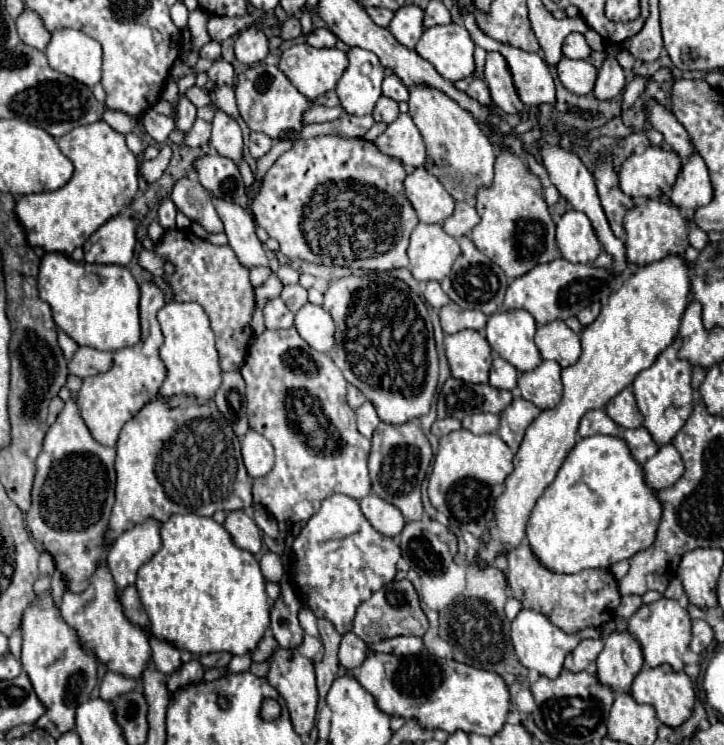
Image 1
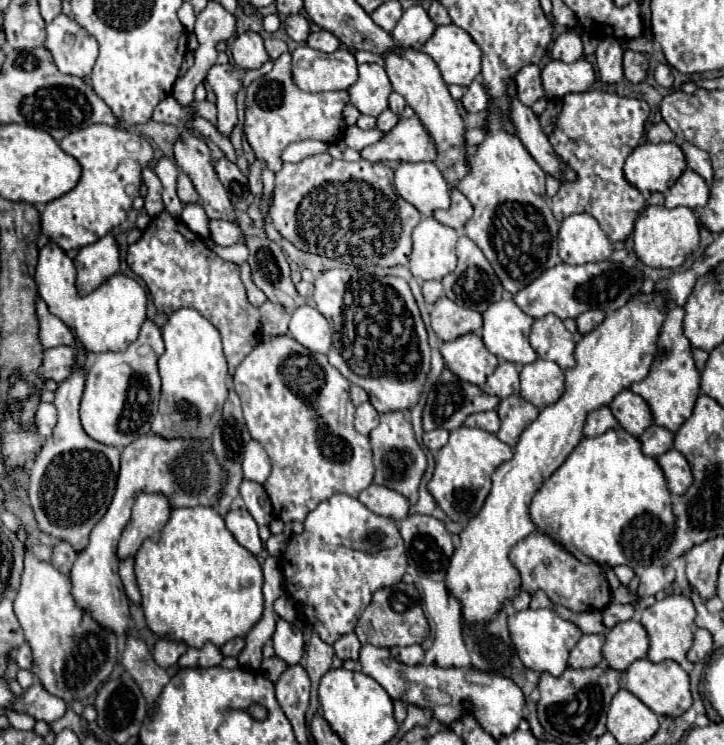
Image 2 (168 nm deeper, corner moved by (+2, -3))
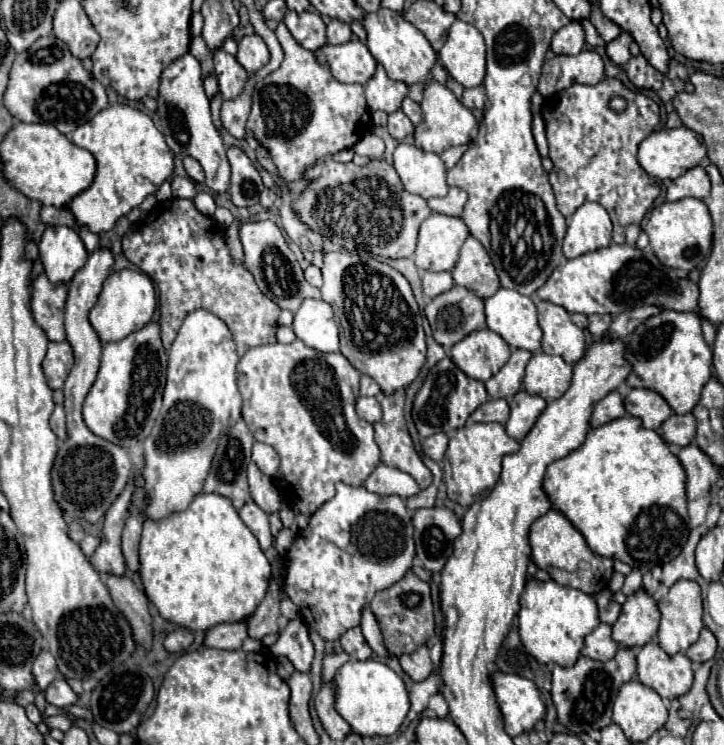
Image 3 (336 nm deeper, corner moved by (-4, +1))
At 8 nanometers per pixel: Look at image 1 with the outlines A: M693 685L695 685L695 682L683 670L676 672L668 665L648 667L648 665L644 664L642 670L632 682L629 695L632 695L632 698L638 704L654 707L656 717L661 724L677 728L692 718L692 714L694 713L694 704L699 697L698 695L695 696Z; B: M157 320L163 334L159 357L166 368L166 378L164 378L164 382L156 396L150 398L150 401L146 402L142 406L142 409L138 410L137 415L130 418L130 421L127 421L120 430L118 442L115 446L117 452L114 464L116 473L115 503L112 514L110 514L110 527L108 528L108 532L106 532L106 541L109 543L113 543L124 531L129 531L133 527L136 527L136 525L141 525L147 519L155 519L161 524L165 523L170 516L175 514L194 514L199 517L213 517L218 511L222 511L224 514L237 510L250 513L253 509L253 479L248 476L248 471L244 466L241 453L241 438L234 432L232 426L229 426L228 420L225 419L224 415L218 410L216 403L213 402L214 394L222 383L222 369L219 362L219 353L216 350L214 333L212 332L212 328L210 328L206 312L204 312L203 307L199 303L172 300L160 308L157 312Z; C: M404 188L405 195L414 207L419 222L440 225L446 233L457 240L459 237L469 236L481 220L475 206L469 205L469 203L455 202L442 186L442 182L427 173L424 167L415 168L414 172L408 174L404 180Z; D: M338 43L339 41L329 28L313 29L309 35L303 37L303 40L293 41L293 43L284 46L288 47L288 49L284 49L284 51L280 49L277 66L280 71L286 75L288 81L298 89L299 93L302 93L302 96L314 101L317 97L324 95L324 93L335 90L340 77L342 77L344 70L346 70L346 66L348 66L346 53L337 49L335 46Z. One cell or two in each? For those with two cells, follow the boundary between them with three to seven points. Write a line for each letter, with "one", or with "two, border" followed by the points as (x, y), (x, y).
A: one
B: two, border (159, 392), (164, 395), (191, 393), (200, 403), (212, 402)
C: two, border (455, 202), (453, 213), (440, 225)
D: two, border (303, 40), (316, 47), (335, 46)

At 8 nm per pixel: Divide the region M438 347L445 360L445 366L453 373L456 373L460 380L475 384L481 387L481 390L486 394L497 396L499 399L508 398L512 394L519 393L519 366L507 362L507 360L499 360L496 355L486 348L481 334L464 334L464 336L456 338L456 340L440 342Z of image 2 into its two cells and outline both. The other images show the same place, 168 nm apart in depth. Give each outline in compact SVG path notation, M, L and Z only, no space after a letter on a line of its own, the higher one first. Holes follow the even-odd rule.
M469 333L459 336L456 340L438 344L445 366L460 380L482 387L488 376L498 367L499 358L492 354L481 334Z
M500 360L498 367L488 376L481 390L490 396L497 396L499 399L519 393L519 366L507 362L507 360Z

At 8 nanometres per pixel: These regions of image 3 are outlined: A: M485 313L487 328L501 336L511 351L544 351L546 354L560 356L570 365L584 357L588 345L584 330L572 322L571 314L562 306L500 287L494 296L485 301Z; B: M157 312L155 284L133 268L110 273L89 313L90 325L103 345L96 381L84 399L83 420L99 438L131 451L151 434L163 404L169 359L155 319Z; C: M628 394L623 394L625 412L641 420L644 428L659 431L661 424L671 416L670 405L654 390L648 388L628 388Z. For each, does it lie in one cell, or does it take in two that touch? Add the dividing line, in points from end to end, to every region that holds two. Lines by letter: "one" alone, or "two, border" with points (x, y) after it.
A: two, border (534, 298), (536, 321), (542, 334), (541, 350)
B: two, border (155, 319), (118, 341), (110, 341), (103, 344)
C: one

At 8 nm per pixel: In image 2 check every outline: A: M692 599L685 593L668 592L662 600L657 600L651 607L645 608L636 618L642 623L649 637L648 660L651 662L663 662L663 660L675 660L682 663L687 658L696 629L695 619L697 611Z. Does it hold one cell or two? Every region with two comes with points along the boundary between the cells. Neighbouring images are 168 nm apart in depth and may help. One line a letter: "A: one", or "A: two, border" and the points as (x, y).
A: one

